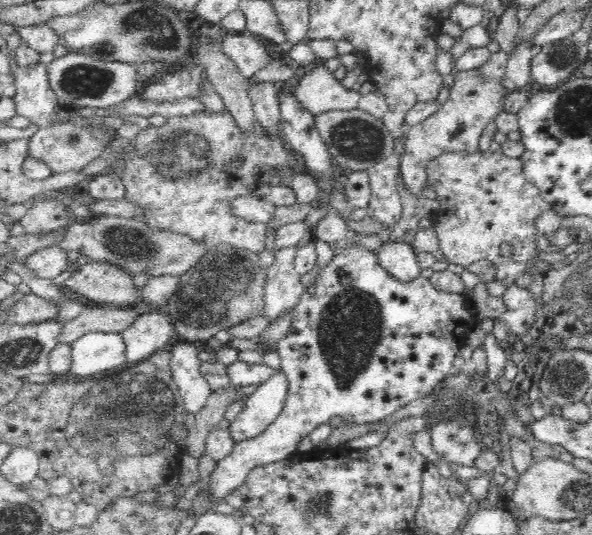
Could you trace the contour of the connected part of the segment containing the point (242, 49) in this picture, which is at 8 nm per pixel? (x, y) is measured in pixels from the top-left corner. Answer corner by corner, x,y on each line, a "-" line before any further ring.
230,33
220,38
220,43
226,57
234,62
246,80
270,62
271,56
268,50
258,39
255,39
253,34

